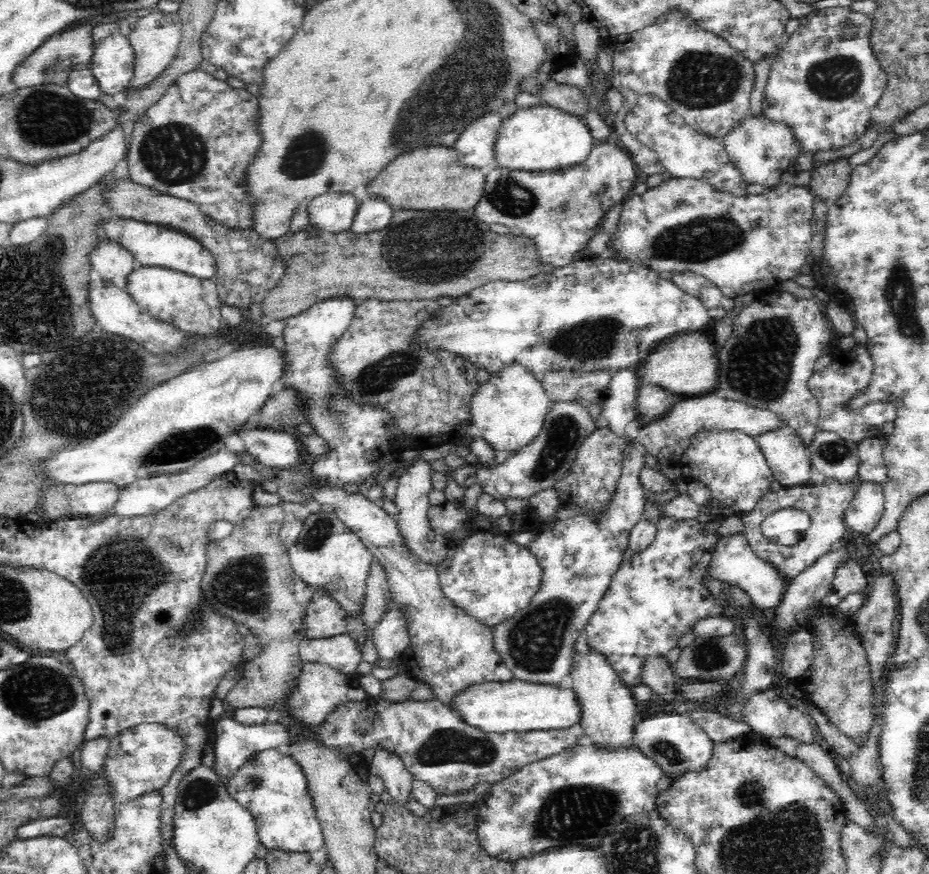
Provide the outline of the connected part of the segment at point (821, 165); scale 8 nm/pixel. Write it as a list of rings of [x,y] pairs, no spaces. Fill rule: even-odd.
[[[840,157],[836,160],[818,162],[811,169],[809,188],[813,196],[824,198],[825,201],[840,196],[847,187],[850,176],[850,160]]]

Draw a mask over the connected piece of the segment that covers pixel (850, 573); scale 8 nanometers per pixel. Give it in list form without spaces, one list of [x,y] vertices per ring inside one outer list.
[[[848,562],[836,572],[830,592],[820,601],[825,607],[838,606],[848,594],[859,594],[866,598],[870,589],[864,570],[856,562]]]

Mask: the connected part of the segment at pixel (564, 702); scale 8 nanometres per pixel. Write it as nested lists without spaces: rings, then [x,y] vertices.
[[[511,678],[506,682],[484,682],[457,699],[456,711],[469,723],[486,731],[526,732],[568,730],[581,726],[585,712],[577,692],[567,683],[533,682]]]

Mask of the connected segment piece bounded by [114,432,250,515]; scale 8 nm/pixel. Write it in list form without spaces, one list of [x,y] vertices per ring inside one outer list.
[[[236,432],[234,438],[230,438],[230,444],[234,444],[234,450],[222,450],[207,456],[203,462],[194,464],[186,472],[170,474],[168,476],[142,478],[128,486],[124,486],[114,506],[114,513],[120,515],[146,514],[147,512],[168,506],[176,497],[181,497],[190,491],[210,485],[212,478],[220,479],[222,474],[232,471],[234,467],[239,465],[239,462],[244,462],[246,456],[250,456],[250,449],[246,447],[246,441],[242,439],[242,436],[240,437],[240,432]]]

